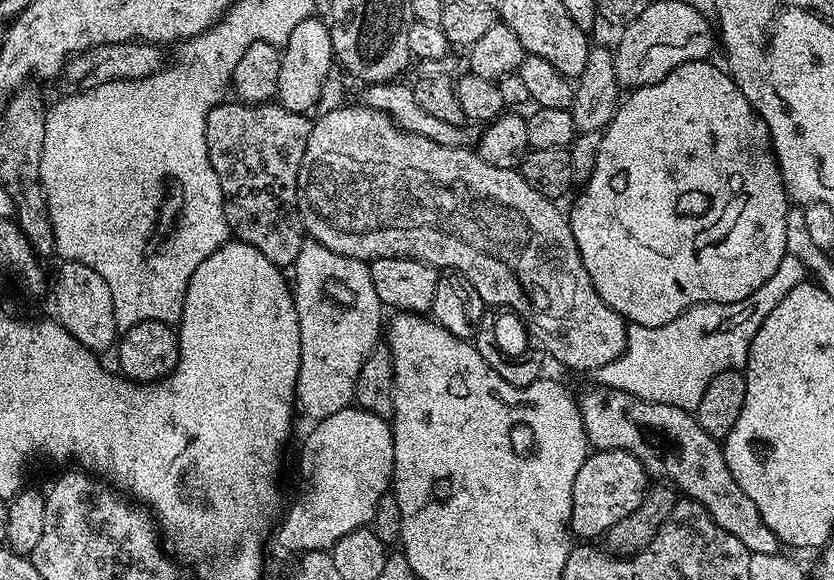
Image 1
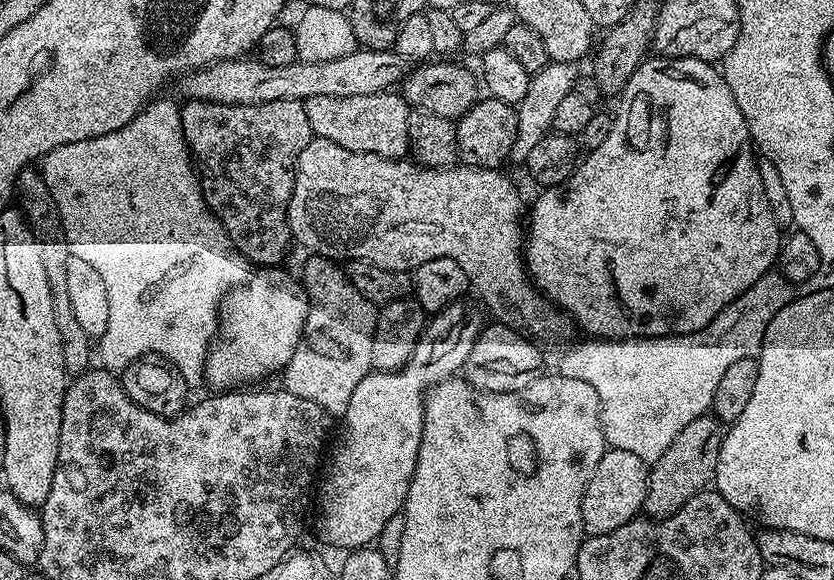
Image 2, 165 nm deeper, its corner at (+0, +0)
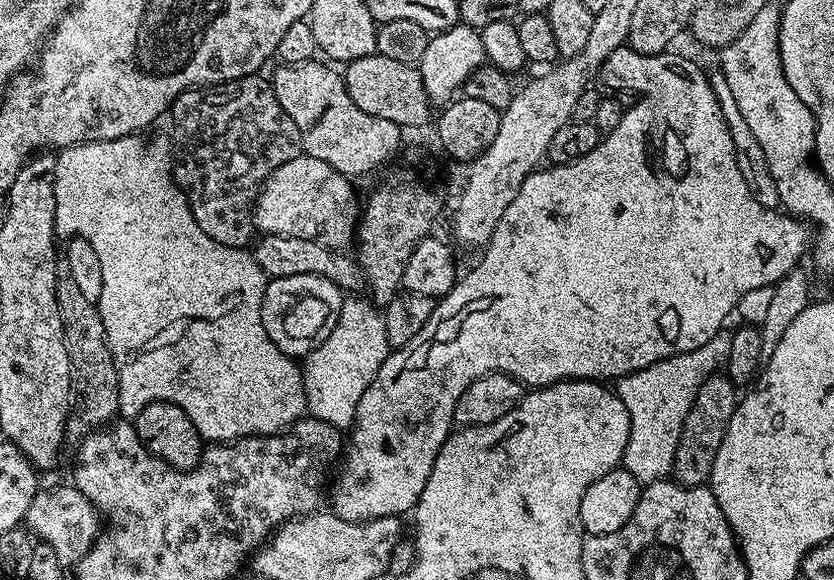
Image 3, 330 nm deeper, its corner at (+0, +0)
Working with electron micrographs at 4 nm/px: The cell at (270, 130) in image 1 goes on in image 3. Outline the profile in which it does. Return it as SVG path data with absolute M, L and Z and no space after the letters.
M263 75L243 76L225 84L213 84L203 88L187 88L171 106L172 132L172 179L188 199L194 222L202 226L214 242L227 248L247 249L253 243L258 229L254 219L256 195L264 179L278 166L301 155L298 126L290 122L290 114L278 106L274 90Z

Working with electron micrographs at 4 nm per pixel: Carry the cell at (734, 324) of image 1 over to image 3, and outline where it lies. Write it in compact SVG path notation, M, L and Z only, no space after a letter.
M721 334L710 338L706 346L698 346L698 350L659 360L654 366L646 366L615 381L614 391L622 398L626 414L630 414L630 438L626 442L622 467L634 474L641 486L665 479L671 473L686 414L702 382L727 365L729 354L730 335Z

